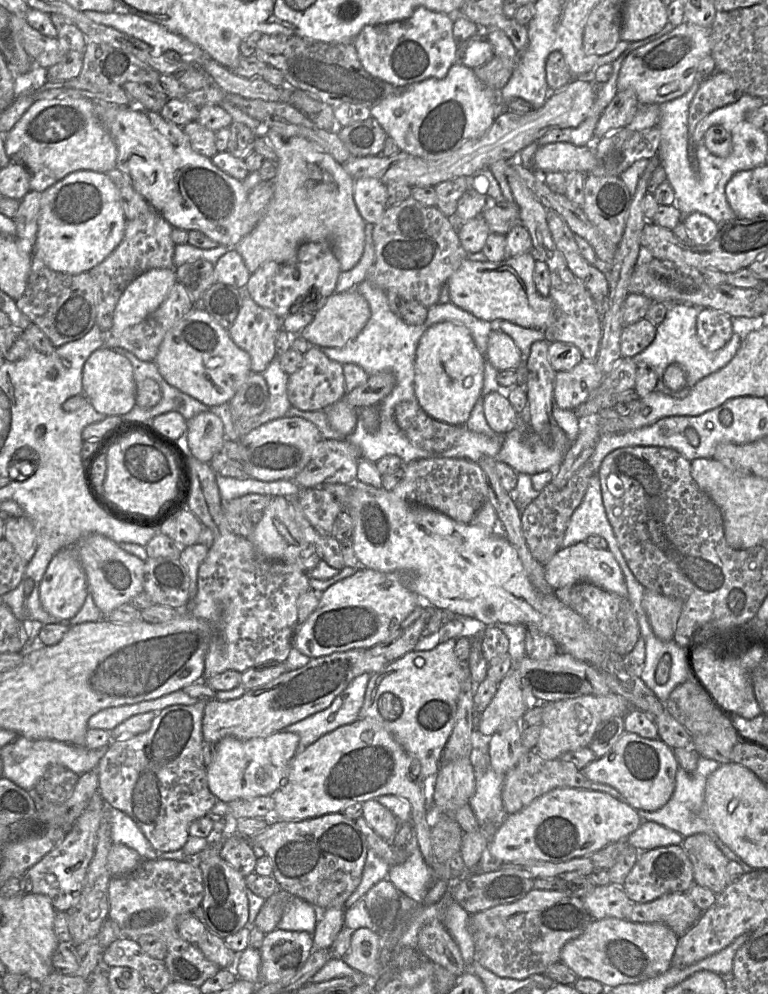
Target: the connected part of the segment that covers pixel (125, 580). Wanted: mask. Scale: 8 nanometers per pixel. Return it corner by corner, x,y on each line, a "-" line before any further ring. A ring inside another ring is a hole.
99,534
85,536
75,546
86,575
88,593
91,593
103,618
119,606
129,604
135,596
144,592
145,562
143,560
125,552
117,543

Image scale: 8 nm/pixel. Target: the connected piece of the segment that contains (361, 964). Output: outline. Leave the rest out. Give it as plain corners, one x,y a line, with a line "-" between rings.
368,928
352,931
349,951
343,961
352,969
367,977
380,977
382,965
379,953
382,946
380,936

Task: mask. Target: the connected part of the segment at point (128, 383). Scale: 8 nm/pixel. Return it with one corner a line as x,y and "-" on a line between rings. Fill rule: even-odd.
108,347
94,351
82,371
83,394
93,408
105,416
124,416
136,405
136,383
130,361

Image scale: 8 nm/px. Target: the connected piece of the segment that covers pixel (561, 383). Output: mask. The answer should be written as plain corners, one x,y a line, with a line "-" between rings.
586,359
569,371
556,372
553,405
575,411
600,386
604,376
596,361

